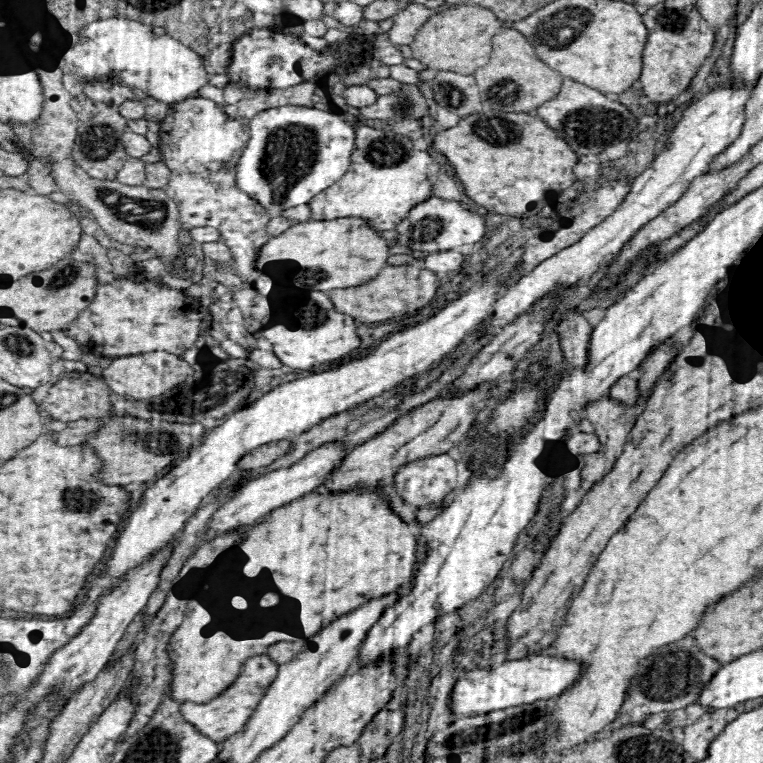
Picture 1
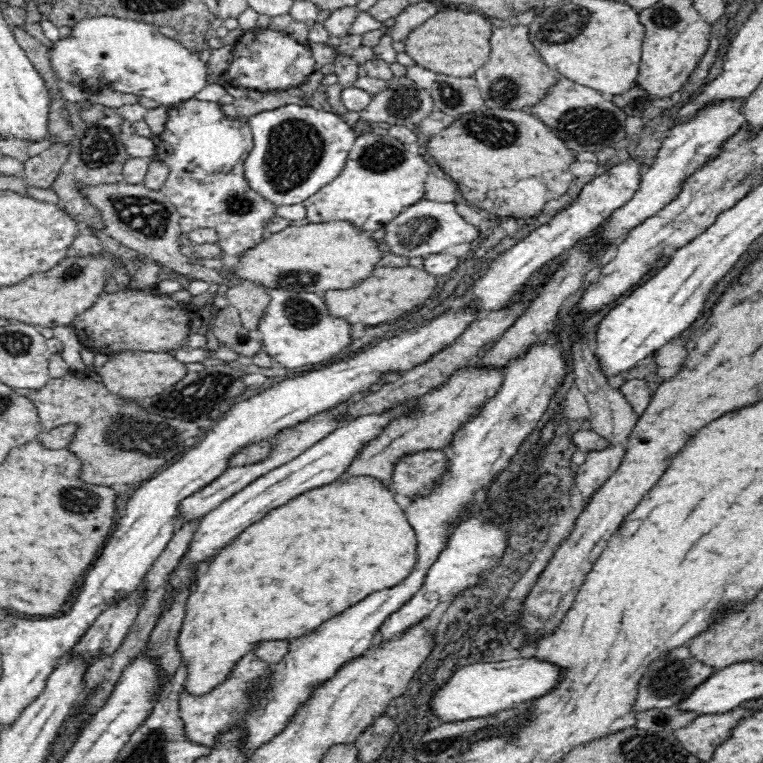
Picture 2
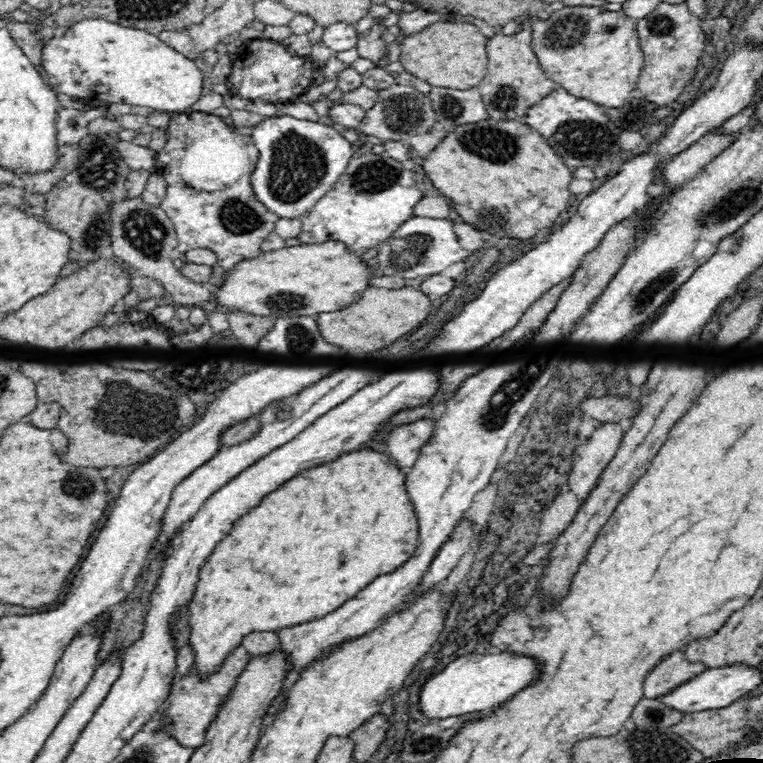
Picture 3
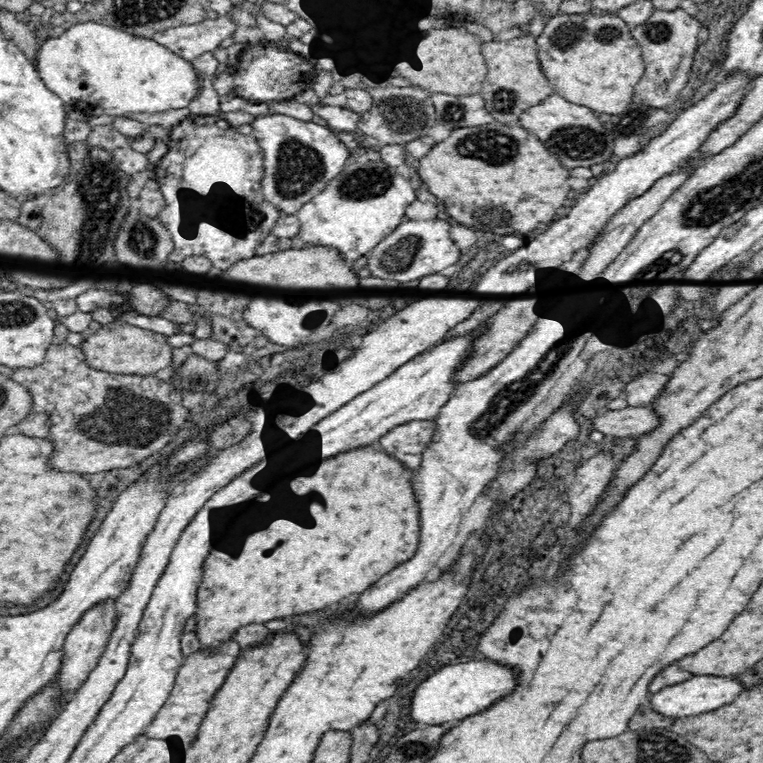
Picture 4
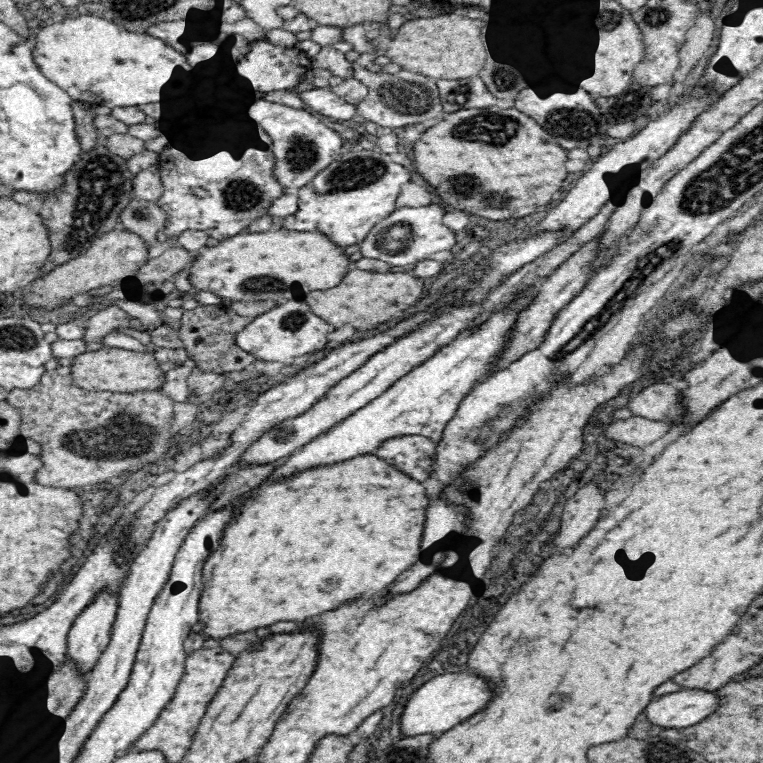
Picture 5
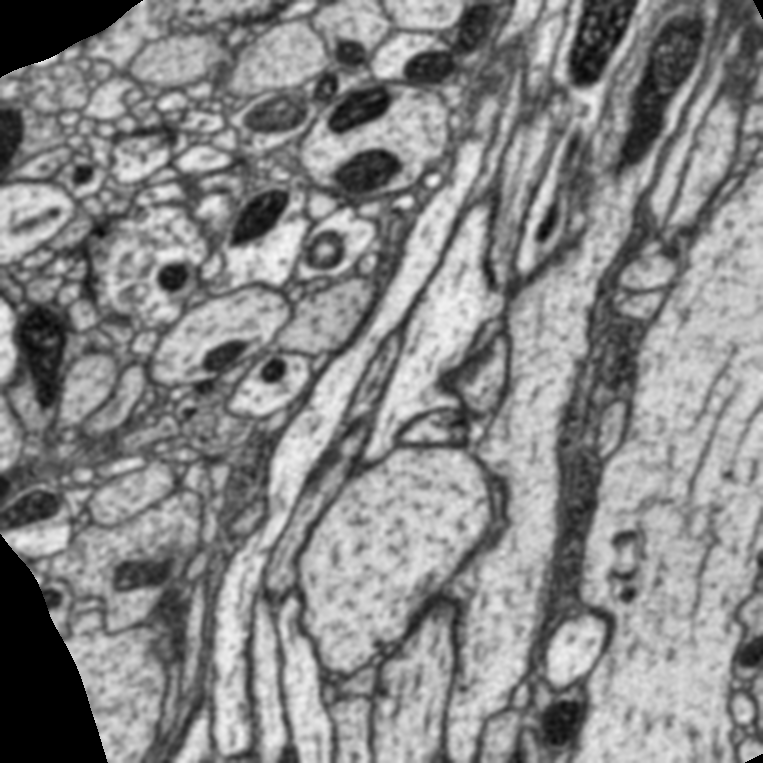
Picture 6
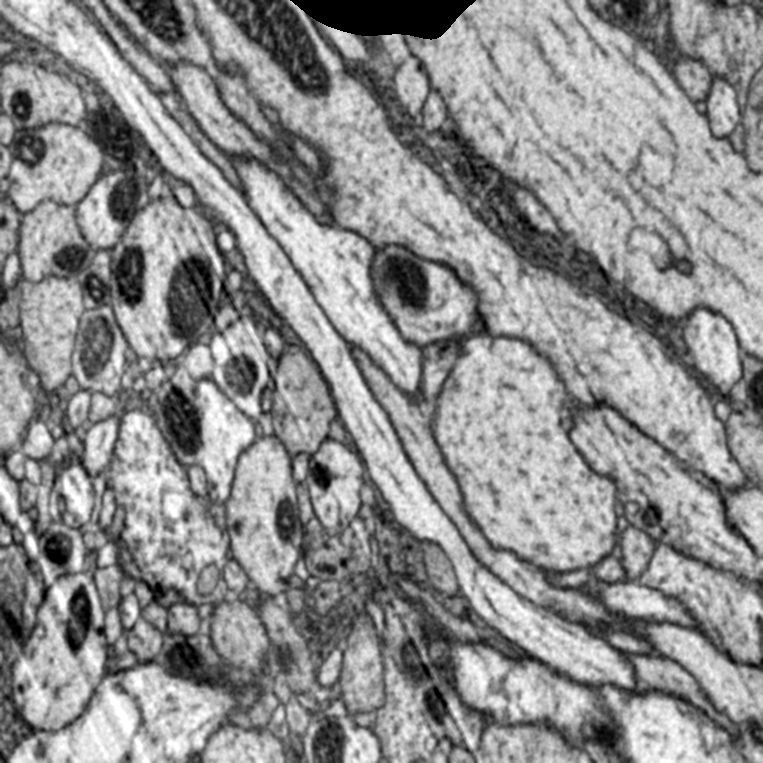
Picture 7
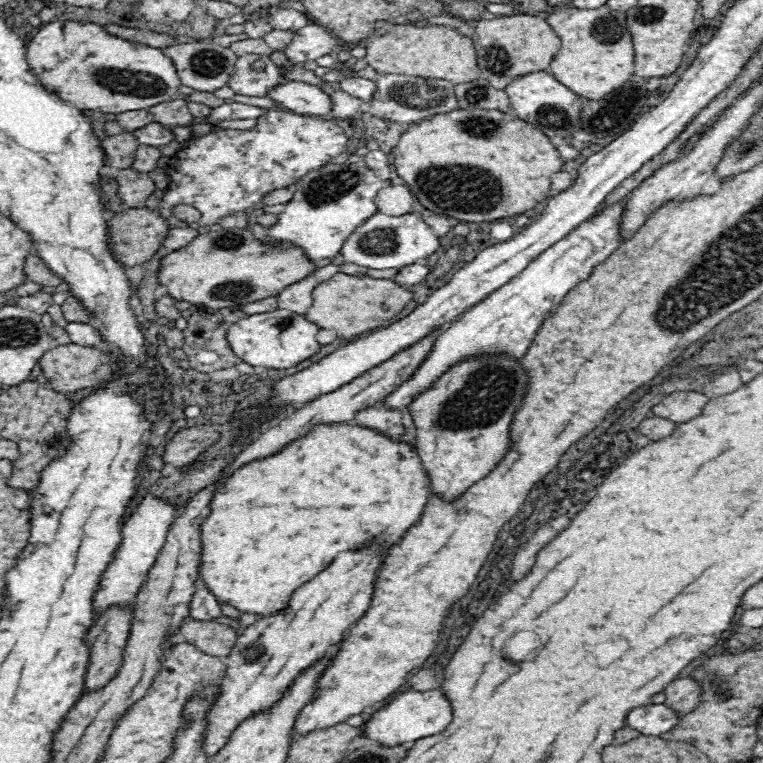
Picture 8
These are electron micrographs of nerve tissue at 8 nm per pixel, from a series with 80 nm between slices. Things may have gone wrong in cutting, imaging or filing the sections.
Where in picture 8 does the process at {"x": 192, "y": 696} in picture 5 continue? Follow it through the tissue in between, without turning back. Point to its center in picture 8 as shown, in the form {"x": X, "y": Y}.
{"x": 142, "y": 739}

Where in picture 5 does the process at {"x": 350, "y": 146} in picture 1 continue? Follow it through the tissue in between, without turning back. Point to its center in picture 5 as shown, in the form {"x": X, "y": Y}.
{"x": 303, "y": 145}

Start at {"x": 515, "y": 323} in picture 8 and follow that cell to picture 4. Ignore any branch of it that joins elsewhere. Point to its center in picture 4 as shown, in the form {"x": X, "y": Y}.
{"x": 415, "y": 392}

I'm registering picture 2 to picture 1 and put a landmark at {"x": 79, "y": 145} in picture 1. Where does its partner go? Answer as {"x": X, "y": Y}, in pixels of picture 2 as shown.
{"x": 79, "y": 145}

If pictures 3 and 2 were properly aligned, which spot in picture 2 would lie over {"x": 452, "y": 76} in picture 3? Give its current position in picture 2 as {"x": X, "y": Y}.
{"x": 452, "y": 65}

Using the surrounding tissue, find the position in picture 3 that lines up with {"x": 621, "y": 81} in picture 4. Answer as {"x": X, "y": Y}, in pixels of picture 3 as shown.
{"x": 621, "y": 74}

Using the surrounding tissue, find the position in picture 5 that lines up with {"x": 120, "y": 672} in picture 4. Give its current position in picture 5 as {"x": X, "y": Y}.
{"x": 120, "y": 677}

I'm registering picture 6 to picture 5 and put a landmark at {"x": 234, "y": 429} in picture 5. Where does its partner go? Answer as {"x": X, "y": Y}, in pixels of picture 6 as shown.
{"x": 271, "y": 490}

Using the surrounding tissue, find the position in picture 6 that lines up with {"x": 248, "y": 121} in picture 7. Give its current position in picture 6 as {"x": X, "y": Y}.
{"x": 549, "y": 142}

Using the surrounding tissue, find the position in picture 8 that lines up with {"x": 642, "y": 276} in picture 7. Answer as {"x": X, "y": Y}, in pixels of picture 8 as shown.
{"x": 492, "y": 640}

